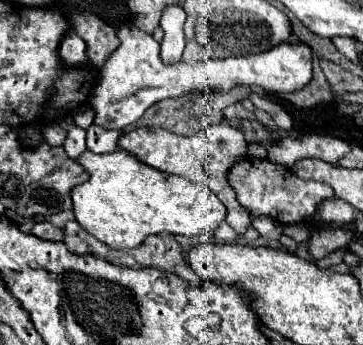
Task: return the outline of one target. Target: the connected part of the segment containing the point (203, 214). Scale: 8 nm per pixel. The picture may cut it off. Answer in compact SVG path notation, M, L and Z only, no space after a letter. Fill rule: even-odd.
M117 148L111 154L93 154L85 150L77 162L91 174L85 184L79 184L71 190L71 202L75 220L83 230L87 230L97 240L105 242L111 248L135 248L149 234L183 234L183 236L201 236L213 234L215 228L225 220L225 206L217 200L217 196L199 184L183 180L179 176L171 176L151 166L143 164L131 152Z

